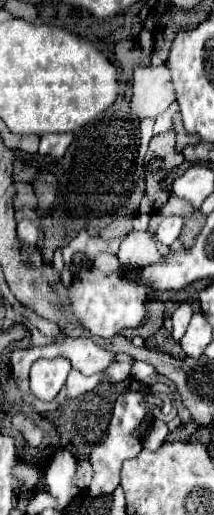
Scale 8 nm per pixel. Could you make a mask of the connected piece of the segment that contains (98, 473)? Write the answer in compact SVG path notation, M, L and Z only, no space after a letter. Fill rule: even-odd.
M121 435L121 437L107 437L101 445L95 445L91 451L91 465L93 465L93 483L89 493L93 497L111 495L119 485L119 471L125 459L137 457L143 445L139 437Z

